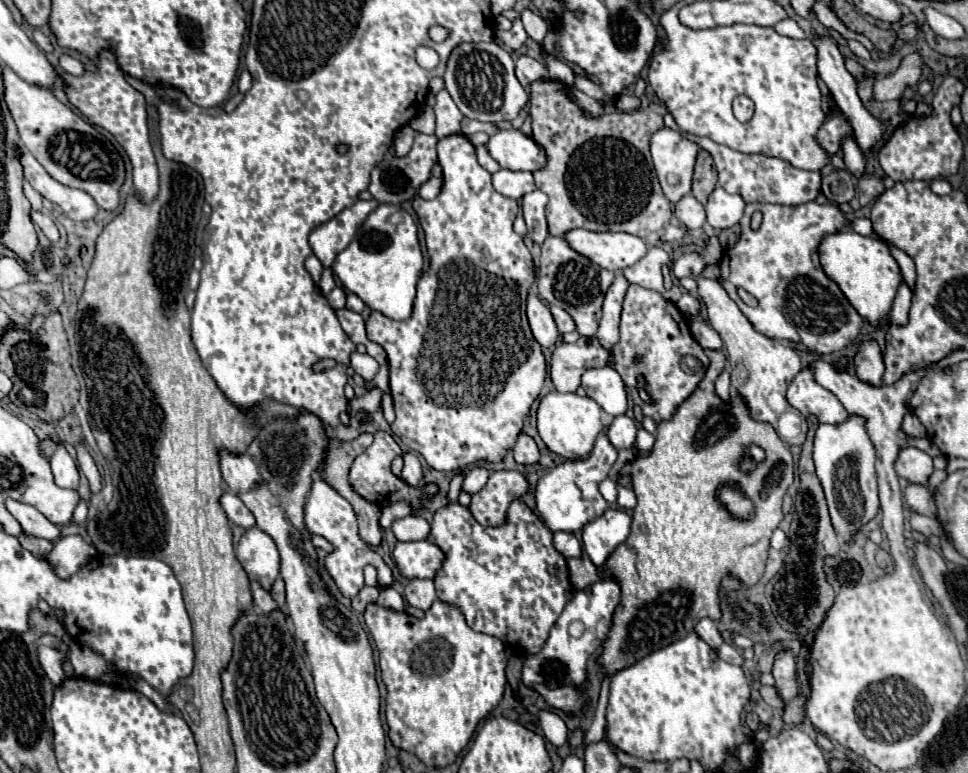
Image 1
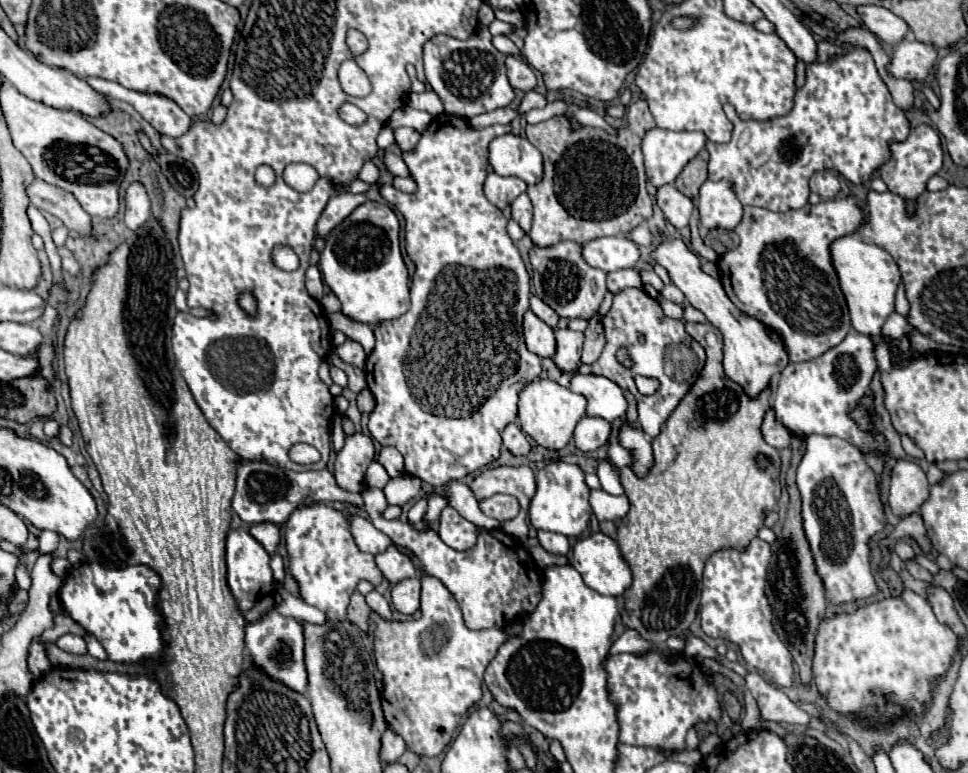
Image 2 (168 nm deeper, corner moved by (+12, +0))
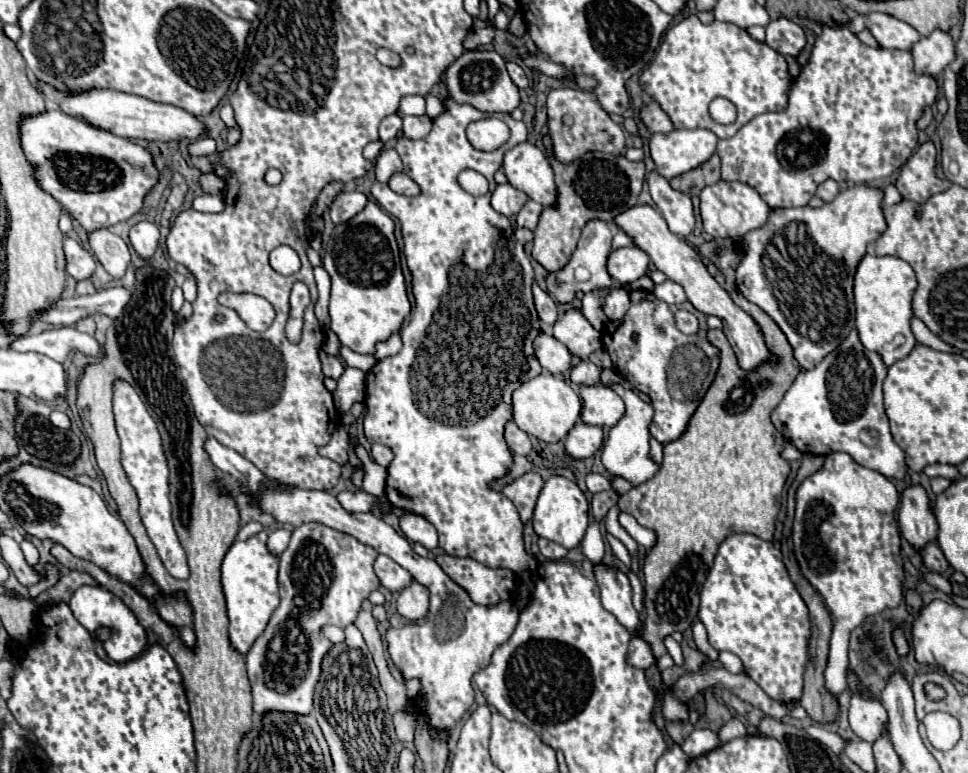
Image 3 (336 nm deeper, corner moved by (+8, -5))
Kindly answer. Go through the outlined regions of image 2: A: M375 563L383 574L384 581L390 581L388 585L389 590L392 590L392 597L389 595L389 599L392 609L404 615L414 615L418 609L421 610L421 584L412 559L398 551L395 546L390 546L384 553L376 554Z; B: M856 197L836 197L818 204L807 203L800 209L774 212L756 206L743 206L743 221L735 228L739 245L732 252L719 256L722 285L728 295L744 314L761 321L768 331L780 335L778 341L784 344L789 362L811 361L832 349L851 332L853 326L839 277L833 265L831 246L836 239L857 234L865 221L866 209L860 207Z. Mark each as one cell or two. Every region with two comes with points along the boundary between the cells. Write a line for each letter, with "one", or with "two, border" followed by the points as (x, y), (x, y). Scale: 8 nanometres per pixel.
A: two, border (417, 577), (404, 578), (390, 586)
B: one

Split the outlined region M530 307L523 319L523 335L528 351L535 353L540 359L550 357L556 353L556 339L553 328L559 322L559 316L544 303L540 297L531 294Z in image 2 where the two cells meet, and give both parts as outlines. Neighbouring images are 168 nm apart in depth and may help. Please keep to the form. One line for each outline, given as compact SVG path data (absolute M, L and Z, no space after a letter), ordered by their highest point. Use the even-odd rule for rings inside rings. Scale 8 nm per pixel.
M531 294L529 302L531 310L536 317L544 321L549 327L556 328L559 322L559 316L554 309L549 307L540 297L534 294Z
M532 310L524 315L523 335L528 351L535 353L541 360L544 357L553 359L557 347L553 327L536 317Z

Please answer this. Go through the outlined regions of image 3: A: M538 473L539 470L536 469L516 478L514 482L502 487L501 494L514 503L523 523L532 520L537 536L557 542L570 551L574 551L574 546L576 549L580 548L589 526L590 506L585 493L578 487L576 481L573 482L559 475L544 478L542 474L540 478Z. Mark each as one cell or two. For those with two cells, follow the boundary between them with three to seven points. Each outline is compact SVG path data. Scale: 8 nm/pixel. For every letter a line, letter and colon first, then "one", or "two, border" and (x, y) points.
A: two, border (545, 478), (535, 501), (531, 518)

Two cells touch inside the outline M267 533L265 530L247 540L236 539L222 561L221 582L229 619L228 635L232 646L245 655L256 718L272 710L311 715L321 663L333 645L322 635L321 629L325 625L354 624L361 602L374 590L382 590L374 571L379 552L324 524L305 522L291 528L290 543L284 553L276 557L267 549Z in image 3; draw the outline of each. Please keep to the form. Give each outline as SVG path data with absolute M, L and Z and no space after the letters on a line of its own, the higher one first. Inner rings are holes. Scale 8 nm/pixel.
M305 522L291 528L290 543L279 557L280 605L276 607L266 629L245 653L248 678L253 697L253 713L261 718L272 710L311 715L314 692L320 679L321 663L333 643L322 635L325 625L354 624L361 610L361 602L374 590L382 590L380 579L374 571L379 552L358 542L353 536L333 530L318 522Z
M265 530L247 540L236 539L222 561L221 582L229 619L228 635L232 646L242 655L249 653L280 605L279 557L272 556L267 549L267 533Z

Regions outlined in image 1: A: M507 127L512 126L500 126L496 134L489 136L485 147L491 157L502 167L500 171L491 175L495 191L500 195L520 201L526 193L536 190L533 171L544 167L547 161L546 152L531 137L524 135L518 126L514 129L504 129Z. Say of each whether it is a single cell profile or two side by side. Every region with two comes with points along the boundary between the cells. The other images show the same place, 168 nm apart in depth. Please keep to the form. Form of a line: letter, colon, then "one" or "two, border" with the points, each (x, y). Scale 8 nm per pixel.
A: two, border (502, 168), (530, 170), (532, 172)

